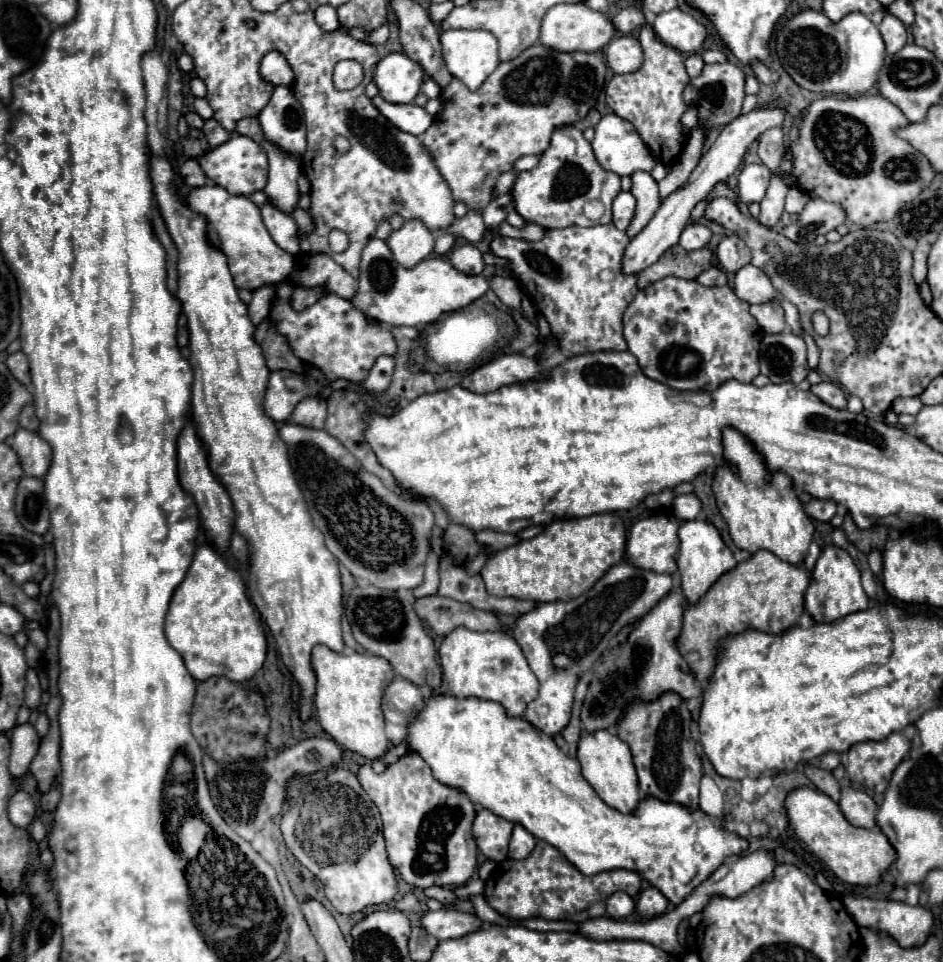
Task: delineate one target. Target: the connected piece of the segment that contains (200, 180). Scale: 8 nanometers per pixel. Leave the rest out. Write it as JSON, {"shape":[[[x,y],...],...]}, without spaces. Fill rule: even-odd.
{"shape":[[[195,159],[185,161],[179,169],[179,175],[183,177],[185,185],[189,185],[189,187],[203,187],[207,183],[207,175],[203,173],[203,169],[199,167],[199,163]]]}

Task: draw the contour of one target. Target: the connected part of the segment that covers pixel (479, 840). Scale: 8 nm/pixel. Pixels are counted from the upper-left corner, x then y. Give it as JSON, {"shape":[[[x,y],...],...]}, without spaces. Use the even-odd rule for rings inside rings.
{"shape":[[[479,809],[473,821],[473,837],[479,851],[493,861],[503,861],[507,857],[507,845],[513,831],[513,823],[493,815],[487,809]]]}

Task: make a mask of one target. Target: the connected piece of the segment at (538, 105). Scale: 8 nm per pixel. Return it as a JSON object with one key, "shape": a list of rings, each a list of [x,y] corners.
{"shape":[[[535,43],[519,57],[499,63],[499,67],[477,91],[469,91],[465,83],[453,77],[451,83],[441,89],[441,99],[445,105],[443,111],[437,115],[439,123],[435,117],[431,127],[421,137],[423,145],[433,153],[441,175],[451,187],[453,199],[465,203],[469,211],[481,213],[491,201],[499,173],[513,169],[515,161],[523,155],[541,155],[549,147],[549,139],[555,127],[575,123],[577,119],[583,119],[587,115],[587,111],[595,105],[599,93],[603,91],[605,73],[607,65],[597,53],[561,53],[547,45]]]}

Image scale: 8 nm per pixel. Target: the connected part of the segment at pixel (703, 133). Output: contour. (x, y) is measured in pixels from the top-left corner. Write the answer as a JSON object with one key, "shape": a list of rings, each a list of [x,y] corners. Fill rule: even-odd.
{"shape":[[[697,123],[695,129],[689,133],[689,139],[685,143],[685,149],[683,149],[683,155],[679,157],[679,161],[673,165],[671,173],[667,175],[662,182],[662,193],[660,194],[663,201],[672,192],[676,191],[689,179],[689,175],[693,173],[693,169],[697,167],[699,159],[701,159],[701,151],[703,151],[703,143],[705,143],[705,137],[707,137],[707,125],[705,123]]]}

